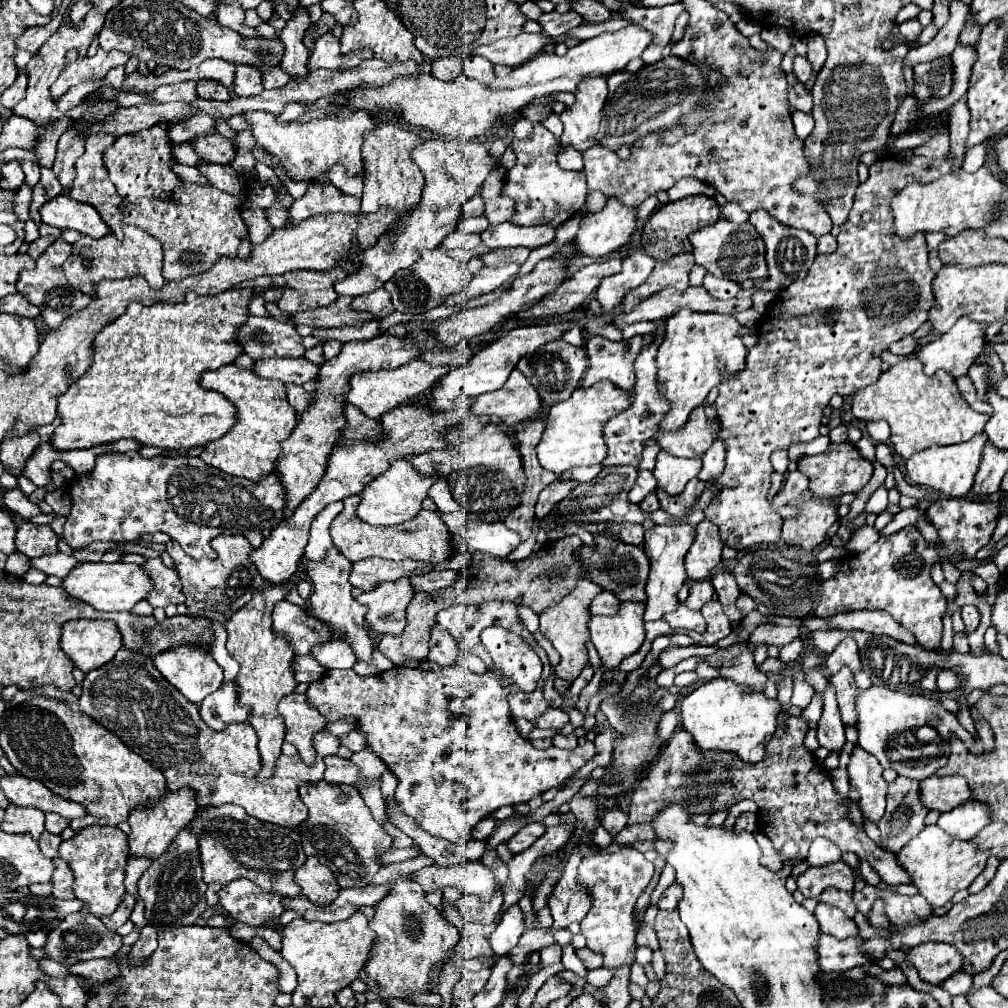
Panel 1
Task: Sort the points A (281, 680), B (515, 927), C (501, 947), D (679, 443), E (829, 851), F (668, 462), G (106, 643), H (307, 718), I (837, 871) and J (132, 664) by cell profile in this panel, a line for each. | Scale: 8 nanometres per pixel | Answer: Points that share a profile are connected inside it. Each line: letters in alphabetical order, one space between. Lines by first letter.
A
B C
D
E
F
G
H
I
J

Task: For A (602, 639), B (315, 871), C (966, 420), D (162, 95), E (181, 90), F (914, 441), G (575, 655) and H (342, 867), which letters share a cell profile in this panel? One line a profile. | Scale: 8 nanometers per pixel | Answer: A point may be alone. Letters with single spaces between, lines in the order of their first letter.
A
B
C F
D E
G
H

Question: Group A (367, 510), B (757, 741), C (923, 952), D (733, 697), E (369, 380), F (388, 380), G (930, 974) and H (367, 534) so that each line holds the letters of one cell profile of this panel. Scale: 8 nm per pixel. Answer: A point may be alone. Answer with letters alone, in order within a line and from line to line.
A
B D
C G
E F
H

